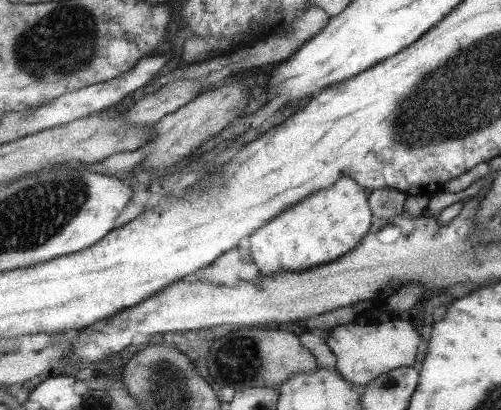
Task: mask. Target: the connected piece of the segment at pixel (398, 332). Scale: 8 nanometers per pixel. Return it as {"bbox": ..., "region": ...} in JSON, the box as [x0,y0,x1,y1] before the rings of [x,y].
{"bbox":[325,319,420,385],"region":[[[387,319],[360,326],[352,321],[332,327],[327,332],[325,344],[335,355],[335,369],[344,381],[364,385],[367,381],[391,369],[412,366],[416,357],[416,345],[420,343],[418,333],[406,321]]]}

